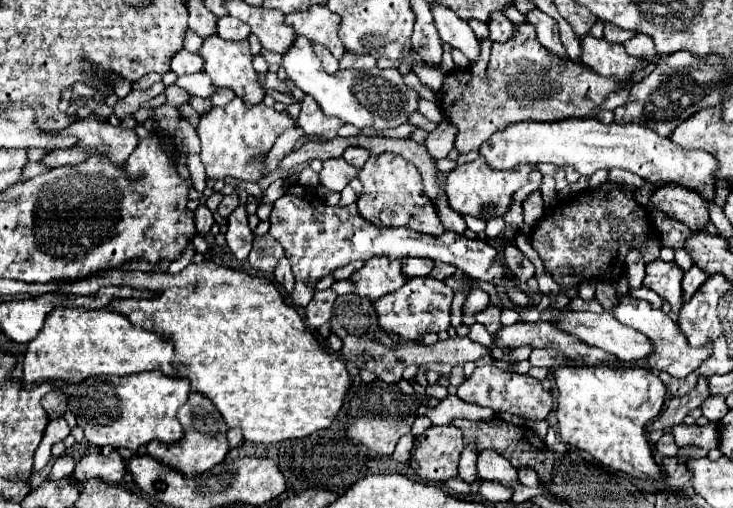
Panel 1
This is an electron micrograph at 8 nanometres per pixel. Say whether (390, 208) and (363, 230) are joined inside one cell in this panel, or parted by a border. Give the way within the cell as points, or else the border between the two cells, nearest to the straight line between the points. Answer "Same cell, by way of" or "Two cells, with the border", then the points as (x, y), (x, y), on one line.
Two cells, with the border (356, 203), (361, 217), (379, 227), (406, 227), (420, 234), (434, 236), (442, 235), (445, 232)

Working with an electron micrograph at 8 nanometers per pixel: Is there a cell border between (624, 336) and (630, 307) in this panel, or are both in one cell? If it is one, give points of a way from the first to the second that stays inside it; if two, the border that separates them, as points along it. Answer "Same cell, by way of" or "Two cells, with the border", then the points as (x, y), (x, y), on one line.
Two cells, with the border (611, 313), (624, 326), (633, 327), (633, 329), (647, 335), (651, 340), (653, 352), (647, 359)

